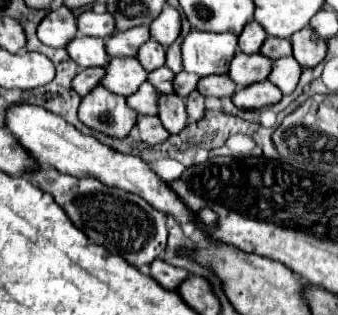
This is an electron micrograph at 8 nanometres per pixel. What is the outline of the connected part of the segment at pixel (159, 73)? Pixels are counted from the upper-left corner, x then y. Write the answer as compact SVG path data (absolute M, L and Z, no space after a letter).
M155 68L153 72L149 72L147 76L147 82L151 82L161 94L171 94L173 88L171 88L171 80L173 80L173 72L169 68Z

